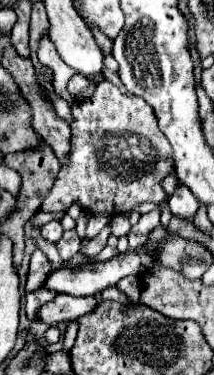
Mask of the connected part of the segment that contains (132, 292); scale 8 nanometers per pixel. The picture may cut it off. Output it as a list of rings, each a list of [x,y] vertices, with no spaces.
[[[127,276],[117,283],[117,287],[120,291],[128,295],[128,297],[130,297],[132,300],[139,300],[140,291],[138,286],[138,277]]]

